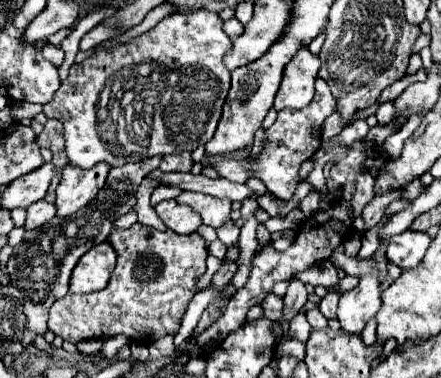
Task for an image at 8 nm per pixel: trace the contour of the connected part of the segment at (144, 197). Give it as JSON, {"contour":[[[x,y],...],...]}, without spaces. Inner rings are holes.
{"contour":[[[142,180],[142,184],[138,186],[138,192],[136,192],[136,214],[138,214],[138,222],[141,224],[156,228],[158,230],[167,230],[166,225],[160,220],[156,214],[154,208],[150,206],[150,194],[154,192],[154,188],[158,186],[156,180]]]}

